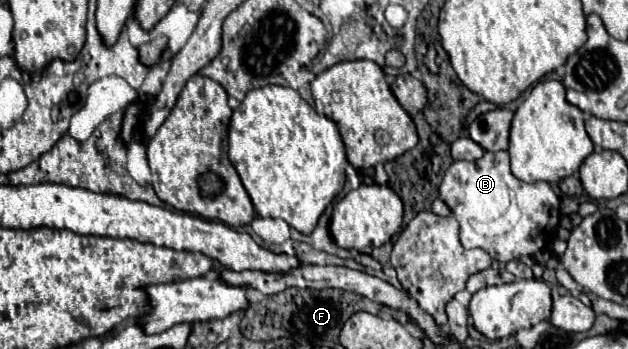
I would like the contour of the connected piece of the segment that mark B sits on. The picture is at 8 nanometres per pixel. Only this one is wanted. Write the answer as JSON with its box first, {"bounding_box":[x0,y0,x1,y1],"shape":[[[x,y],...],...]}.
{"bounding_box":[440,151,560,263],"shape":[[[486,151],[480,161],[454,161],[440,185],[440,199],[452,209],[460,223],[460,241],[464,249],[484,249],[492,259],[508,263],[520,255],[534,255],[544,249],[560,225],[560,201],[544,181],[524,183],[510,171],[510,155],[506,151]]]}

